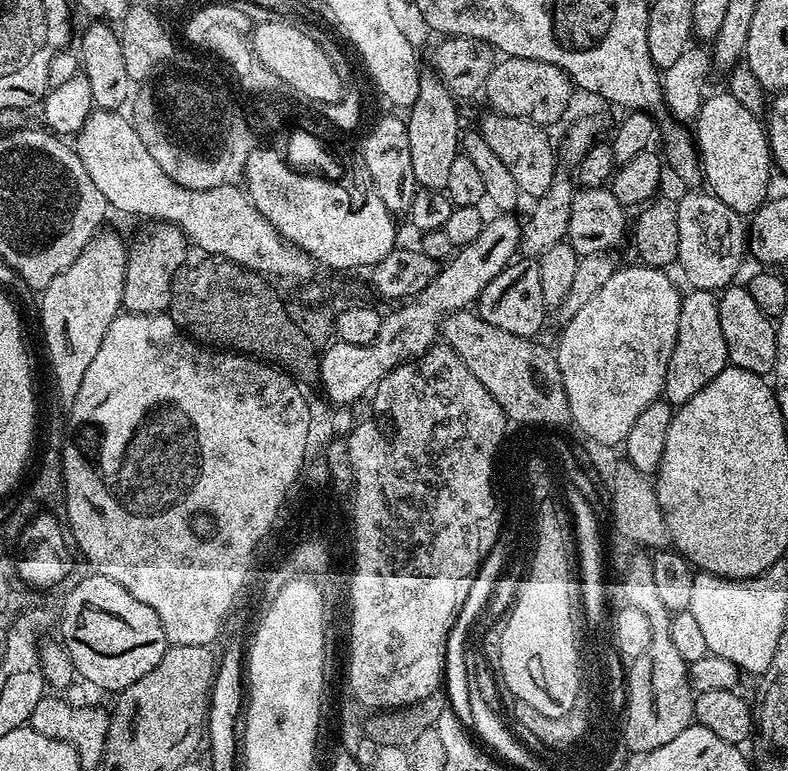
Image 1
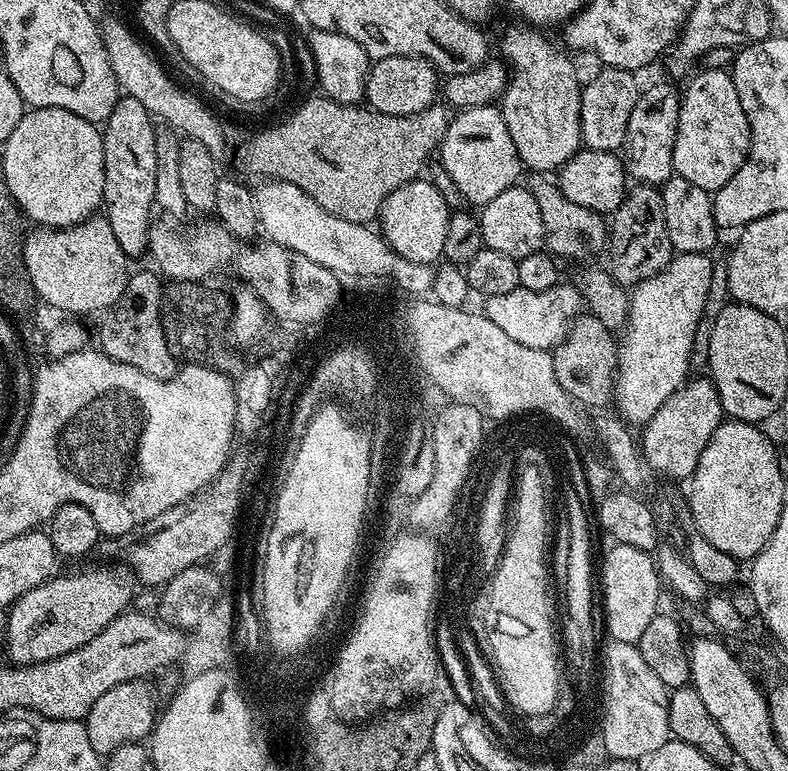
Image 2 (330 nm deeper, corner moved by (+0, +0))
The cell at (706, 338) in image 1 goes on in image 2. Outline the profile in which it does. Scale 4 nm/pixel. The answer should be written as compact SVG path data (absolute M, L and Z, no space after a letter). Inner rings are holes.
M711 379L685 380L681 388L658 406L654 418L643 425L644 437L639 437L638 444L645 465L668 480L687 481L698 466L698 458L702 458L702 450L706 450L706 442L710 442L714 430L718 430L724 419L724 407Z

